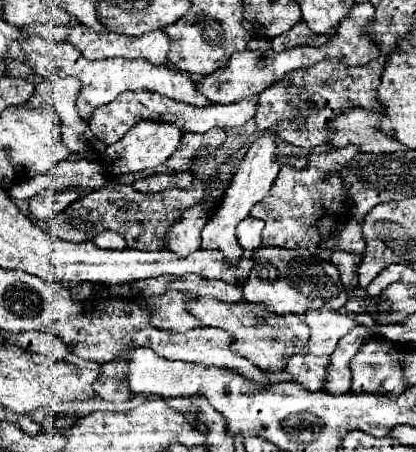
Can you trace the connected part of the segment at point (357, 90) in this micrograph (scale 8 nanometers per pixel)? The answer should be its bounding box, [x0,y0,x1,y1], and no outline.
[255,60,383,148]

